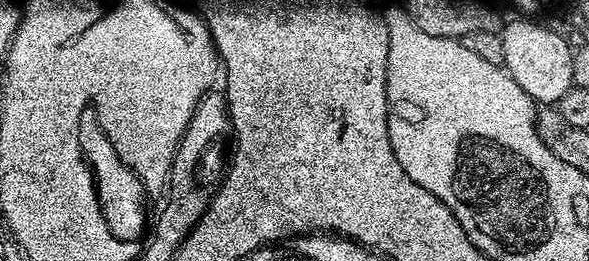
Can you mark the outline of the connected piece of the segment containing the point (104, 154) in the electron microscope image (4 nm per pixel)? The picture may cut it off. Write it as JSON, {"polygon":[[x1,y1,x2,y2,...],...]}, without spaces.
{"polygon":[[85,112,81,116,77,150,81,154,79,162,83,164,83,168,85,168,85,172,89,176,93,194,95,194,95,198,99,202,101,216,105,220,109,220,109,230,113,230,123,240,139,240,144,243,151,230,149,206,156,207,159,199,150,196,137,176,133,172,129,172,129,168,125,170,125,156,113,156,113,148,107,144,107,140,99,132,91,112]]}

